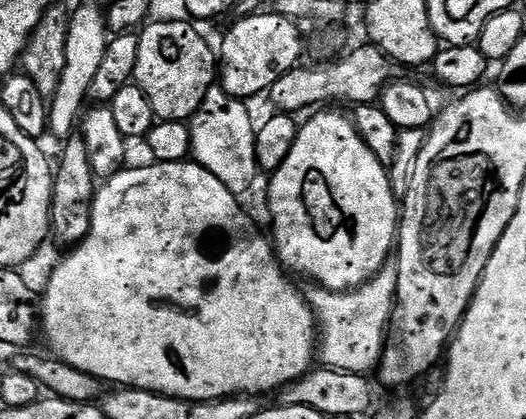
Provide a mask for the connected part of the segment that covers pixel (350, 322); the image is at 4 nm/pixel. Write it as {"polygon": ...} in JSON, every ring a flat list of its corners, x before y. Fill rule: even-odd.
{"polygon":[[387,262,371,280,349,292,333,292,317,286,305,289,306,303,313,310,316,321,316,352,325,367,359,374,370,374,377,369,382,347,386,344,397,289,398,266,394,262]]}

